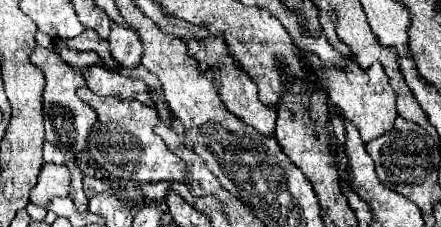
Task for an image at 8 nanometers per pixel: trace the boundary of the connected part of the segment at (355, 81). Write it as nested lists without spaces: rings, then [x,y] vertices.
[[[309,53],[309,61],[315,73],[319,75],[319,83],[325,85],[329,101],[333,101],[333,105],[337,105],[337,109],[341,109],[341,113],[345,113],[345,117],[349,117],[353,125],[357,125],[363,143],[369,143],[377,139],[381,133],[393,129],[393,121],[397,117],[397,99],[395,99],[397,95],[393,93],[389,77],[383,73],[381,63],[373,63],[369,69],[361,69],[357,61],[351,61],[345,69],[341,69],[341,73],[329,73],[327,69],[321,67],[321,59],[317,55]]]

